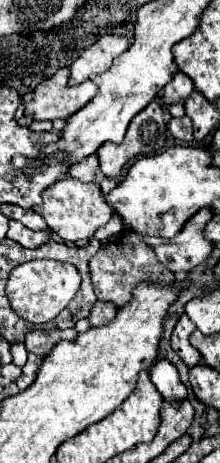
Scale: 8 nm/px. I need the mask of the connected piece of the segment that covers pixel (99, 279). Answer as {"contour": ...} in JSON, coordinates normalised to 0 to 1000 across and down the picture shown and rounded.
{"contour":[[[577,495],[459,521],[459,538],[405,564],[405,581],[414,581],[414,611],[423,611],[441,646],[495,650],[532,663],[550,663],[586,650],[605,616],[623,616],[623,607],[641,607],[641,603],[705,607],[705,611],[777,611],[795,603],[786,590],[768,581],[750,581],[750,572],[732,572],[732,564],[705,555],[695,538],[677,529],[659,529],[641,508],[577,499]]]}

